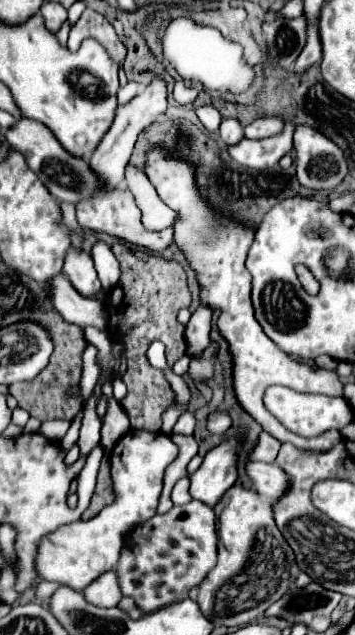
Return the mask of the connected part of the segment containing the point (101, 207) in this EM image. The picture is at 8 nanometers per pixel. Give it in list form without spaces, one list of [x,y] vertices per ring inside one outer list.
[[[113,189],[93,201],[83,201],[77,205],[77,221],[83,229],[91,231],[103,231],[109,235],[120,237],[121,240],[132,245],[143,245],[151,253],[161,253],[171,247],[173,243],[173,227],[167,227],[163,231],[149,231],[141,223],[141,209],[135,203],[135,197],[129,191]]]

